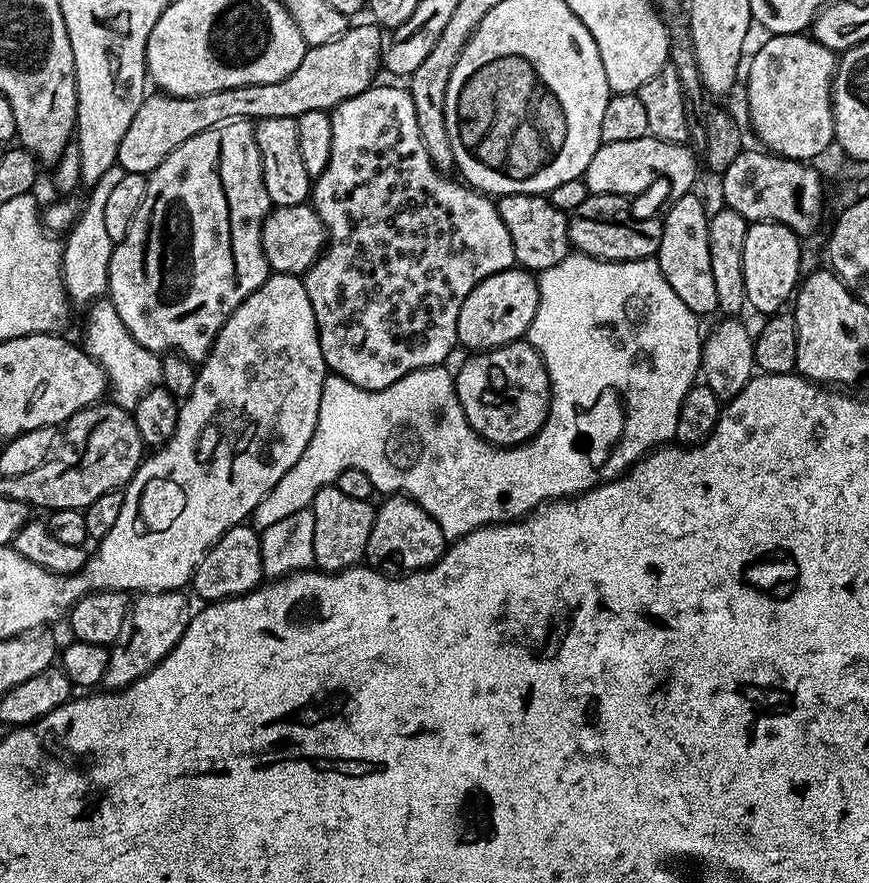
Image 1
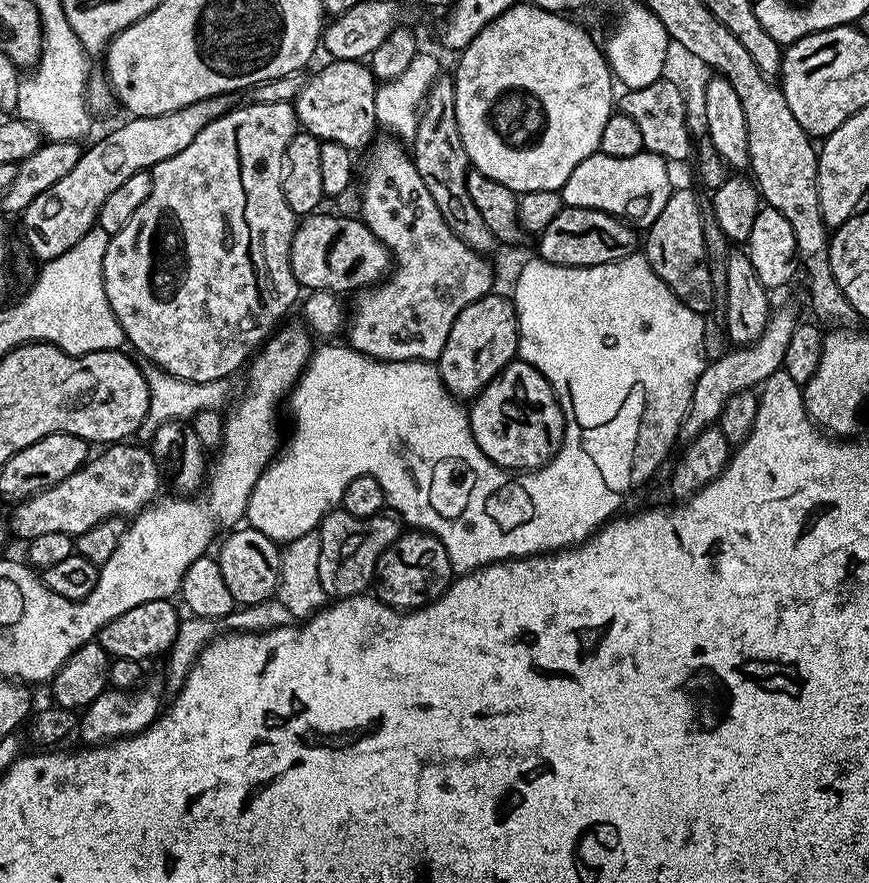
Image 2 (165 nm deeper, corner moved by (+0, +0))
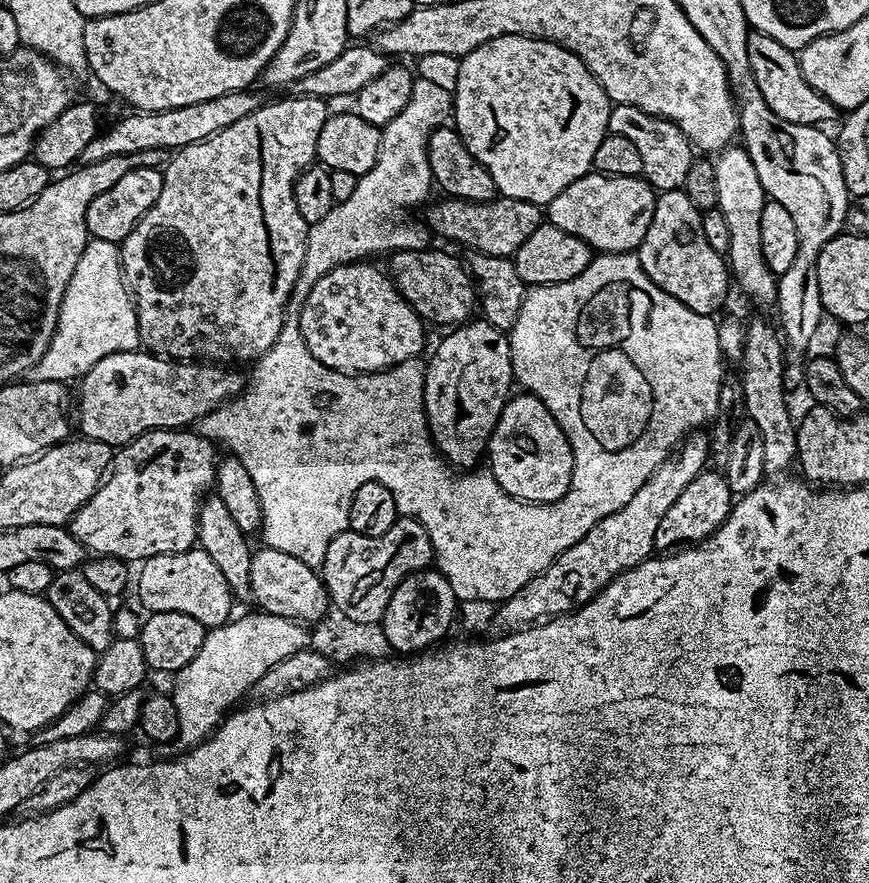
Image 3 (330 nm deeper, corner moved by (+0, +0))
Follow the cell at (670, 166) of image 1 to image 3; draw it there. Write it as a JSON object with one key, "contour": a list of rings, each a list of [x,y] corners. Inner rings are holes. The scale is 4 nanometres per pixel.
{"contour":[[[593,170],[587,176],[570,182],[562,194],[553,198],[551,207],[560,209],[552,213],[549,211],[546,220],[547,223],[558,226],[558,230],[566,230],[566,234],[582,238],[582,242],[589,244],[597,253],[636,252],[642,238],[646,238],[646,230],[650,230],[650,218],[654,218],[657,195],[656,189],[643,176],[604,176]],[[603,208],[608,211],[610,219],[616,220],[616,232],[610,233],[608,240],[599,240],[586,229],[580,228],[580,224],[587,222],[588,212],[600,212]]]}

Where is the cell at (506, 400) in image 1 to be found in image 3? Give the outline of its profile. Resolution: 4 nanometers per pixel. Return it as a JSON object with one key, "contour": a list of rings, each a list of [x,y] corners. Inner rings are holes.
{"contour":[[[527,390],[519,394],[521,396],[509,395],[504,403],[502,414],[488,439],[486,464],[488,460],[489,466],[492,467],[492,476],[496,479],[493,480],[495,487],[510,494],[515,500],[522,500],[526,504],[549,504],[566,494],[574,470],[574,454],[568,436],[546,405]]]}

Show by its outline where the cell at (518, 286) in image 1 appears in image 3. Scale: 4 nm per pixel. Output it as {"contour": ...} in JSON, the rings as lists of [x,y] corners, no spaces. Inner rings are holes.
{"contour":[[[483,318],[465,322],[453,327],[449,332],[452,333],[437,346],[436,353],[426,360],[424,416],[428,420],[428,434],[432,438],[432,443],[436,445],[436,451],[446,457],[449,465],[460,470],[472,470],[479,460],[481,463],[488,447],[490,434],[502,414],[504,403],[514,388],[512,346],[505,333],[490,326]]]}

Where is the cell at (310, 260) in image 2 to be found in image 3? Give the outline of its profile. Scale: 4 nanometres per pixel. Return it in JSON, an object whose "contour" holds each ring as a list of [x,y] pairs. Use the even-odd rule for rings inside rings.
{"contour":[[[402,250],[391,253],[392,260],[386,265],[386,271],[392,277],[397,290],[406,298],[408,305],[420,315],[420,319],[432,324],[459,326],[473,315],[478,304],[476,286],[467,267],[456,256],[448,252],[433,250]]]}

